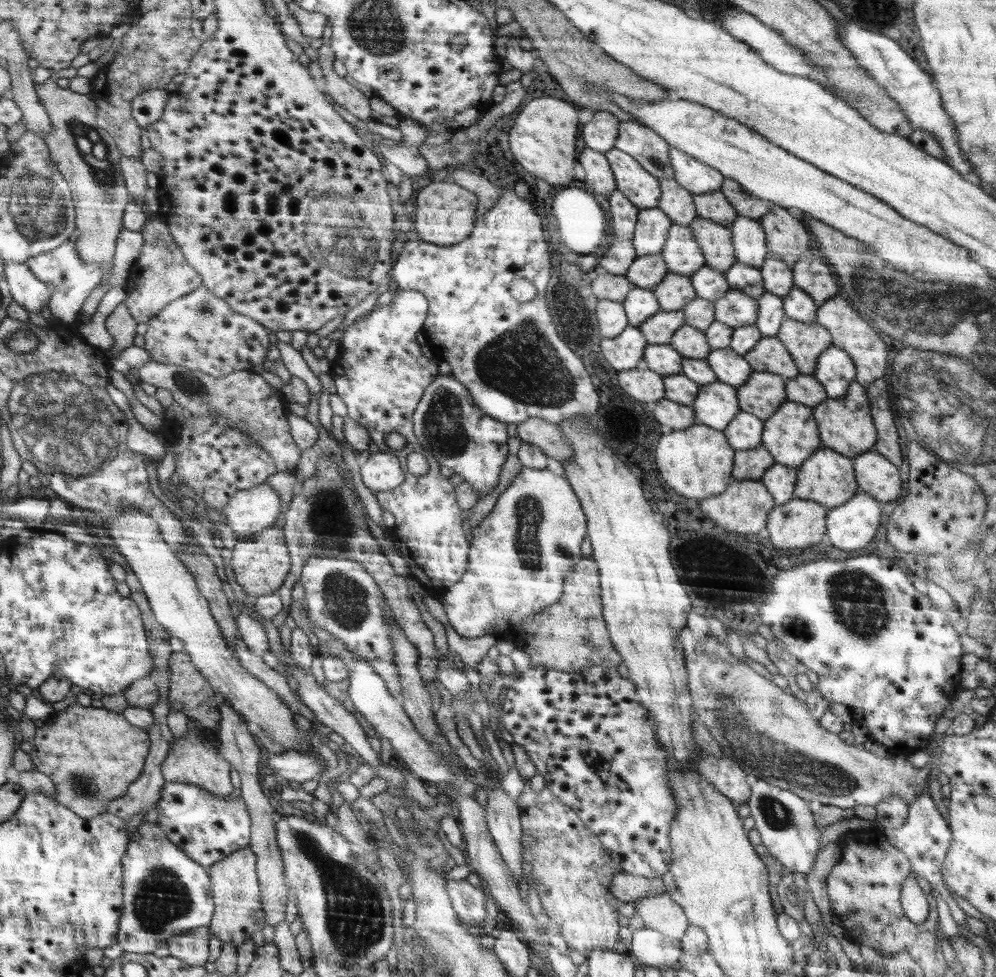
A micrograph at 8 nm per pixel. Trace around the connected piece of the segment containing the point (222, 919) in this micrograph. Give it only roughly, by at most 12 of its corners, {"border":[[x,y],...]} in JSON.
{"border":[[248,846],[208,868],[207,926],[239,947],[264,928],[257,856]]}

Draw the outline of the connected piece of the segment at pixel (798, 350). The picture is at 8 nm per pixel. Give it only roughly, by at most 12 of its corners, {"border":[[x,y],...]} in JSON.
{"border":[[786,318],[777,337],[799,375],[815,375],[829,329]]}

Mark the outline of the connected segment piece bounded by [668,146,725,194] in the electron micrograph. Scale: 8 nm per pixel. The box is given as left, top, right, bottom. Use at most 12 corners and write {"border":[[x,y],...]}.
{"border":[[673,146],[674,180],[693,194],[723,186],[718,169]]}

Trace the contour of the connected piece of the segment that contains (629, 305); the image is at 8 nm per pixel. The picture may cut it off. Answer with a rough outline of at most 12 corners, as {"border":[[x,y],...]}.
{"border":[[633,286],[622,302],[629,326],[659,312],[653,291]]}

